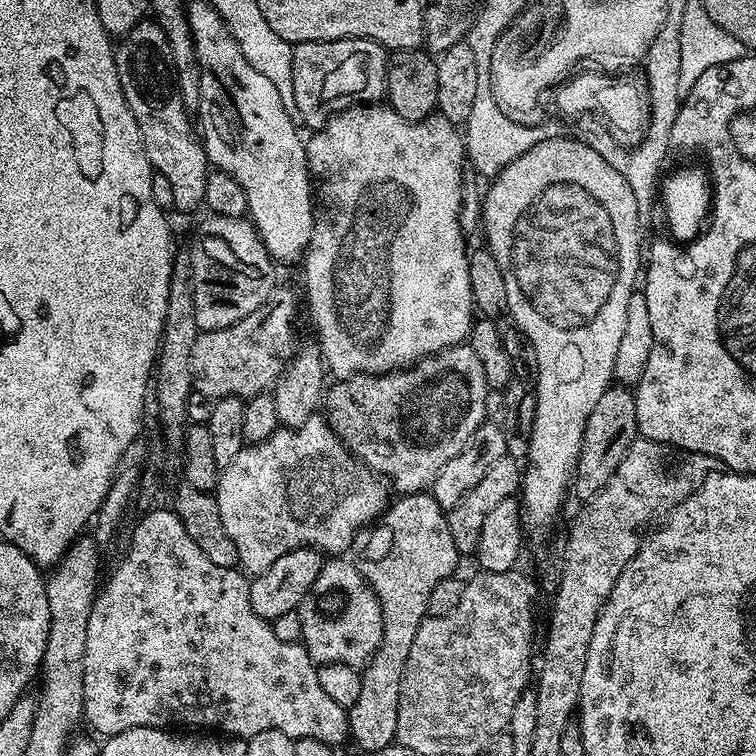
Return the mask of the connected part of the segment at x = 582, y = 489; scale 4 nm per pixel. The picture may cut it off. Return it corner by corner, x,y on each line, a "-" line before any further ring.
609,386
598,398
594,410
590,410
590,418
586,418
586,430
582,434
580,457
574,473
574,492
587,502
597,496
610,482
614,470
626,458
626,450
638,439
636,427
636,398
633,389
628,386

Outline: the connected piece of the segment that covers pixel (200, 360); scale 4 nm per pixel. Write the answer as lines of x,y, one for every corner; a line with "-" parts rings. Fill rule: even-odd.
282,288
273,291
268,301
254,310
254,314
246,314
246,318
234,322
234,326
201,332
190,354
195,391
206,394
215,402
227,396
258,396
275,385
297,347
296,296
290,289

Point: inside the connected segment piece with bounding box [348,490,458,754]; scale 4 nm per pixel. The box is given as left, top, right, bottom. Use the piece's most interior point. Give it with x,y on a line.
420,552

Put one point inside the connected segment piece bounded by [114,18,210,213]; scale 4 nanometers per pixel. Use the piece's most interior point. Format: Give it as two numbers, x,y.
175,150

